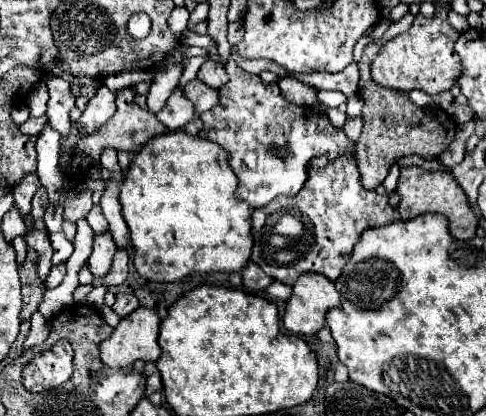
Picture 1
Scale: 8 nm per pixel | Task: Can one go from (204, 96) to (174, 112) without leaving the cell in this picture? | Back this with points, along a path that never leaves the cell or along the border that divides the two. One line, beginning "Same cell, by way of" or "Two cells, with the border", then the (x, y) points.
Two cells, with the border (184, 93), (184, 95), (190, 101), (192, 101), (192, 103), (194, 103), (195, 112), (197, 113), (197, 116)

